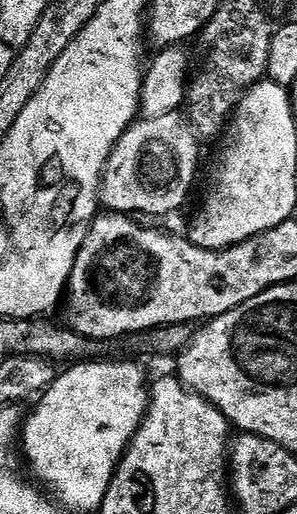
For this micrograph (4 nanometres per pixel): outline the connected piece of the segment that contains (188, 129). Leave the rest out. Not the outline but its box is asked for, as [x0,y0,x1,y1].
[99,110,198,217]

